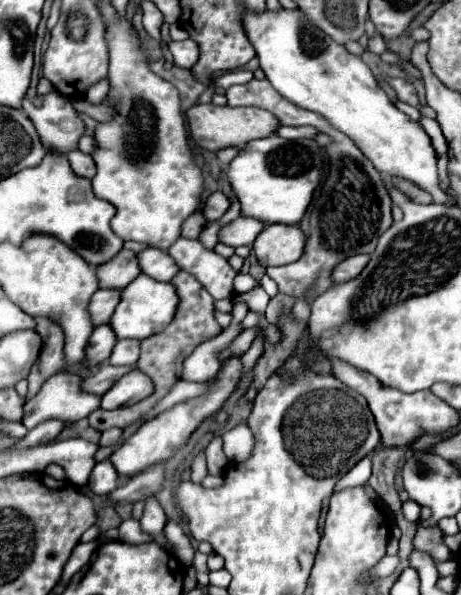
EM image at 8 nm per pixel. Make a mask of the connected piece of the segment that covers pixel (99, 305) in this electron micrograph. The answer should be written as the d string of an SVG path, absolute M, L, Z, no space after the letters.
M96 290L88 306L92 324L94 326L108 324L118 300L120 300L120 290Z

